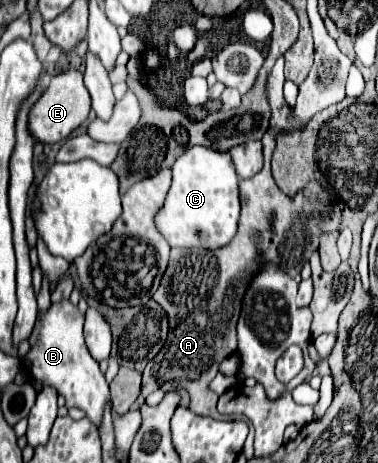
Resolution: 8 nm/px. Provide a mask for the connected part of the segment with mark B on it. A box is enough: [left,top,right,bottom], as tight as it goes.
[23,301,111,427]

